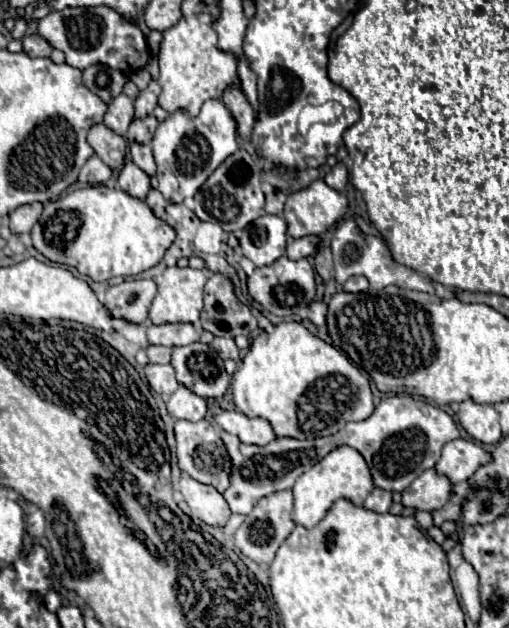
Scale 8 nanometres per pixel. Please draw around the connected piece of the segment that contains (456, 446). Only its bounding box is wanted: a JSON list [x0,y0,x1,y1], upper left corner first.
[434,439,492,485]

